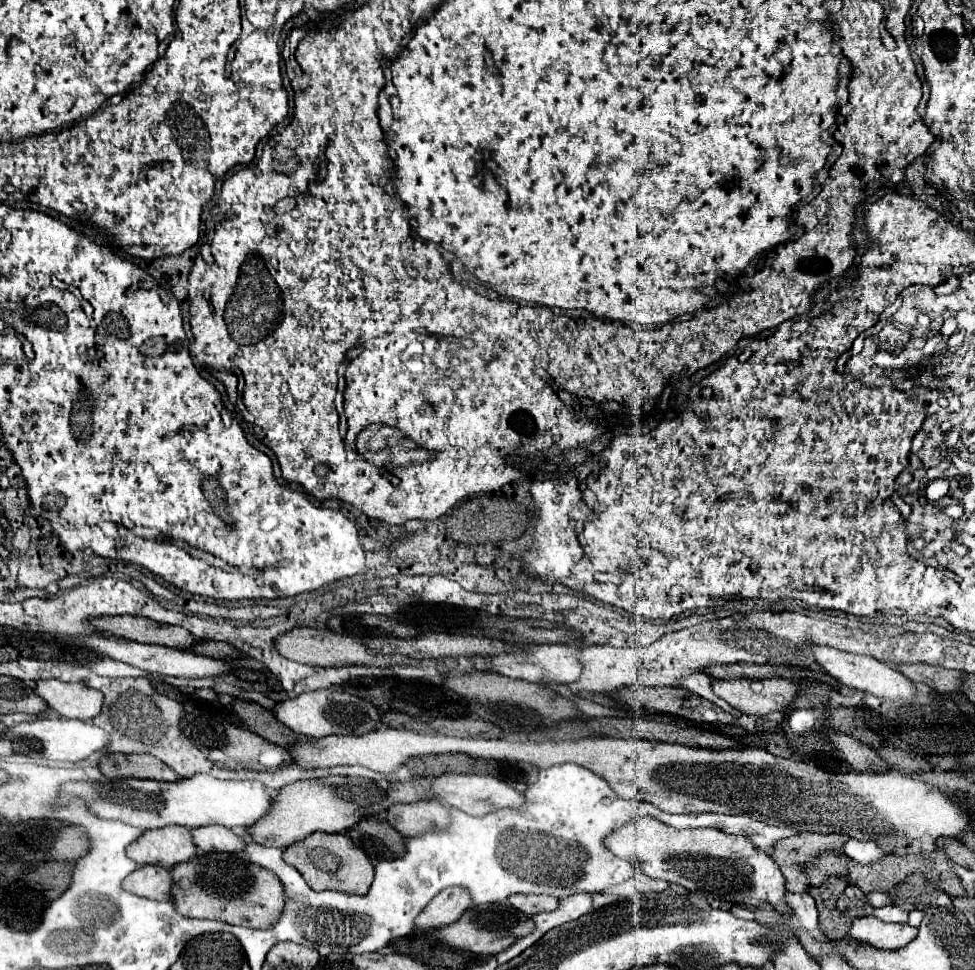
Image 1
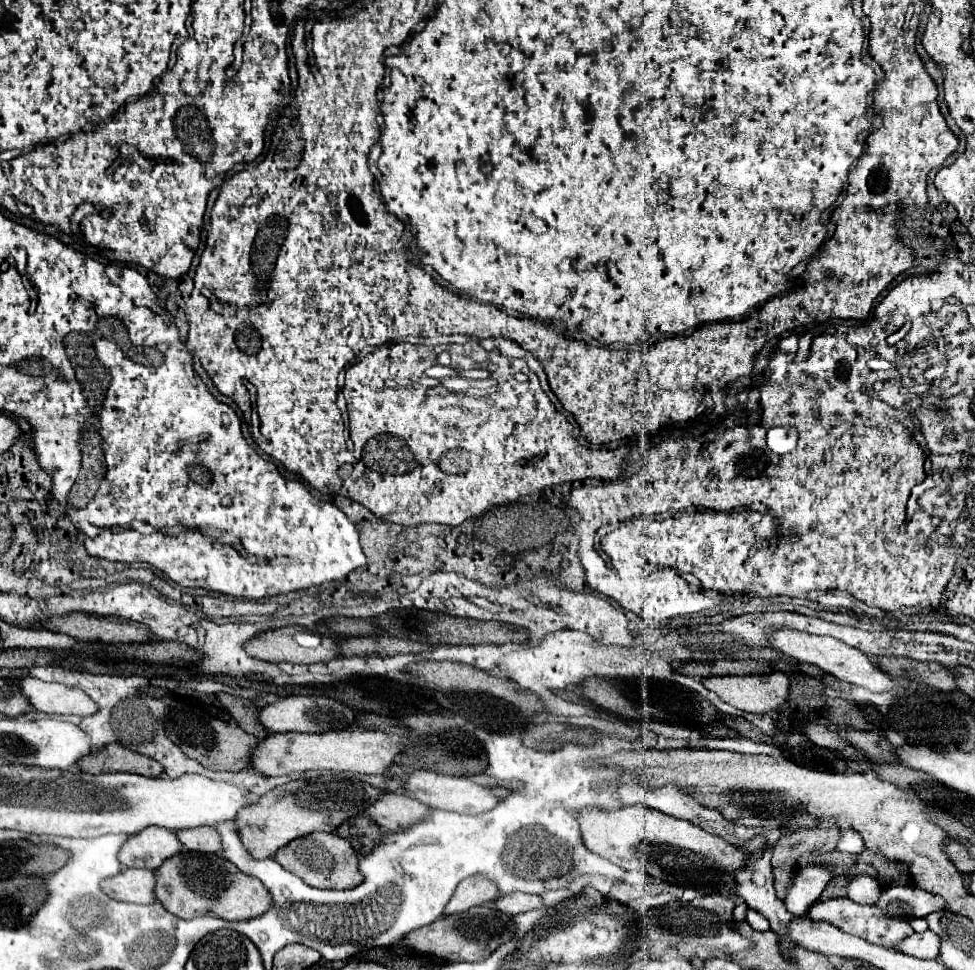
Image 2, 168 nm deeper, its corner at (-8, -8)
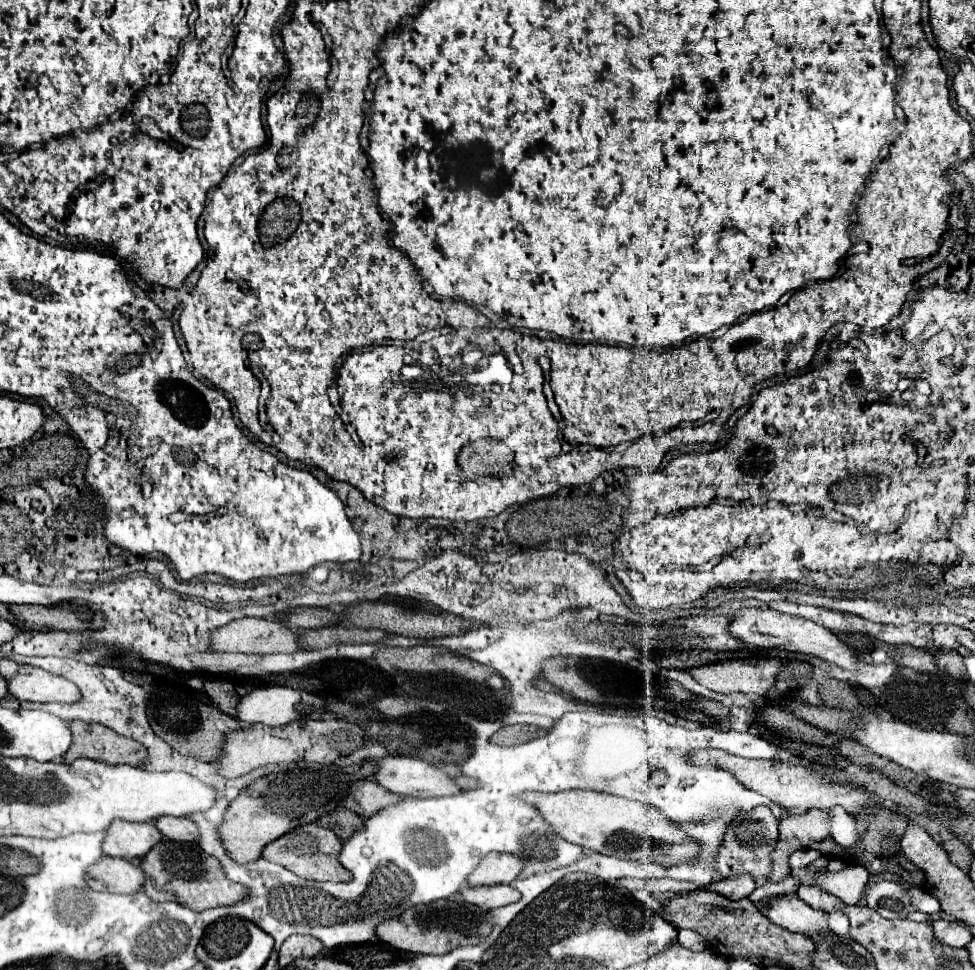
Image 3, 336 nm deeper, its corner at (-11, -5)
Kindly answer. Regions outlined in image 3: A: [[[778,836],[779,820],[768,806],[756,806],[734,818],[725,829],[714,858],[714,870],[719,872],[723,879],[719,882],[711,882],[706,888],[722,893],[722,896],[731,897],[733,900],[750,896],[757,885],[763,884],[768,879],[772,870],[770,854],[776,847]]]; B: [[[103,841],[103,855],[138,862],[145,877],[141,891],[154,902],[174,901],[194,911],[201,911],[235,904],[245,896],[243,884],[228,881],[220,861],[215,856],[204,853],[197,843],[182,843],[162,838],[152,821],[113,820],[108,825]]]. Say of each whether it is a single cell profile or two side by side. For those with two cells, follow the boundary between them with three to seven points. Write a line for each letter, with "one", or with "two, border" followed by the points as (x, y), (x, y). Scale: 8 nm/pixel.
A: two, border (723, 877), (746, 872), (758, 884)
B: two, border (162, 838), (146, 855), (143, 855), (137, 861)

